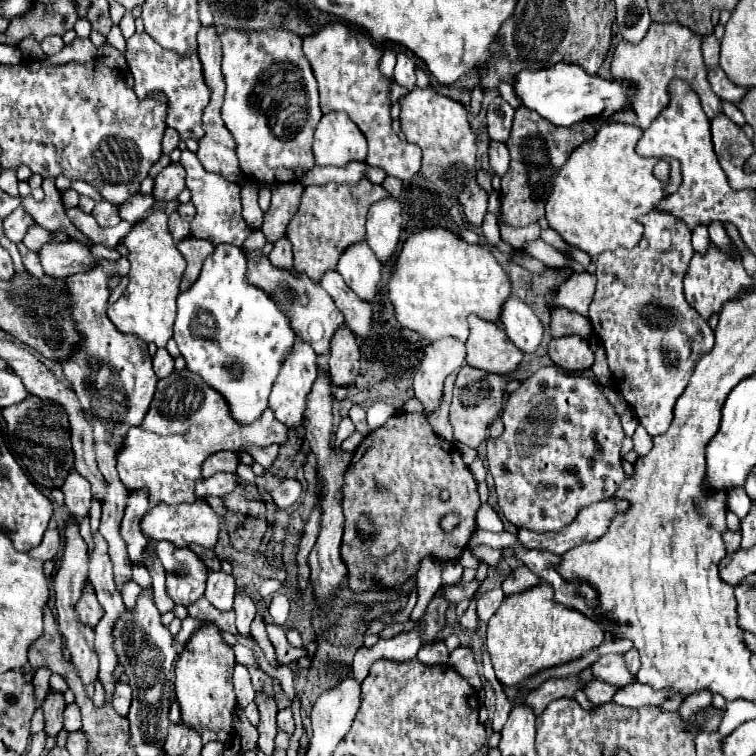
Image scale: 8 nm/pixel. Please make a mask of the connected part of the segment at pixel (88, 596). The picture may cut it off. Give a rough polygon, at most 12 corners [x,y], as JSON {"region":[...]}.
{"region":[[85,585],[77,615],[81,623],[95,627],[101,619],[91,585]]}

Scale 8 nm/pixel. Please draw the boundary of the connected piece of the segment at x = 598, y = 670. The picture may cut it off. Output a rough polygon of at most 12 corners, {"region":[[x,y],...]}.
{"region":[[603,655],[593,677],[617,687],[635,681],[623,655]]}

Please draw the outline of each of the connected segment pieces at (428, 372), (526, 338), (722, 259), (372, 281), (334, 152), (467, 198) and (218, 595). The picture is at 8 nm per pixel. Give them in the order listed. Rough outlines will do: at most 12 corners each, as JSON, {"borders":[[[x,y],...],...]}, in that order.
{"borders":[[[447,337],[425,347],[413,389],[427,415],[445,377],[465,365],[465,345]],[[509,297],[501,321],[509,339],[535,353],[543,325],[529,305]],[[709,245],[683,281],[687,303],[707,321],[741,297],[751,277]],[[365,241],[341,253],[337,273],[357,297],[375,299],[381,263]],[[345,113],[323,115],[313,155],[319,167],[367,157],[365,135]],[[415,87],[401,131],[421,173],[461,203],[471,227],[487,213],[467,109]],[[211,571],[207,601],[219,611],[233,609],[237,585],[229,573]]]}

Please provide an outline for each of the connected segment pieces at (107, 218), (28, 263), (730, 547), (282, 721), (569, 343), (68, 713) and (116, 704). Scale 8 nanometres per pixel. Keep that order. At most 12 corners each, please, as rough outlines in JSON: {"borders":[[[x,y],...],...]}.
{"borders":[[[97,203],[91,215],[97,225],[115,227],[121,221],[117,207]],[[23,242],[17,246],[25,268],[37,278],[44,272],[38,254]],[[725,531],[725,549],[735,553],[741,543],[741,533]],[[291,707],[277,713],[277,725],[289,735],[295,729]],[[577,335],[551,339],[549,357],[565,371],[593,365],[589,343]],[[77,705],[65,707],[65,731],[81,729]],[[117,683],[113,709],[125,717],[131,705],[131,687]]]}

